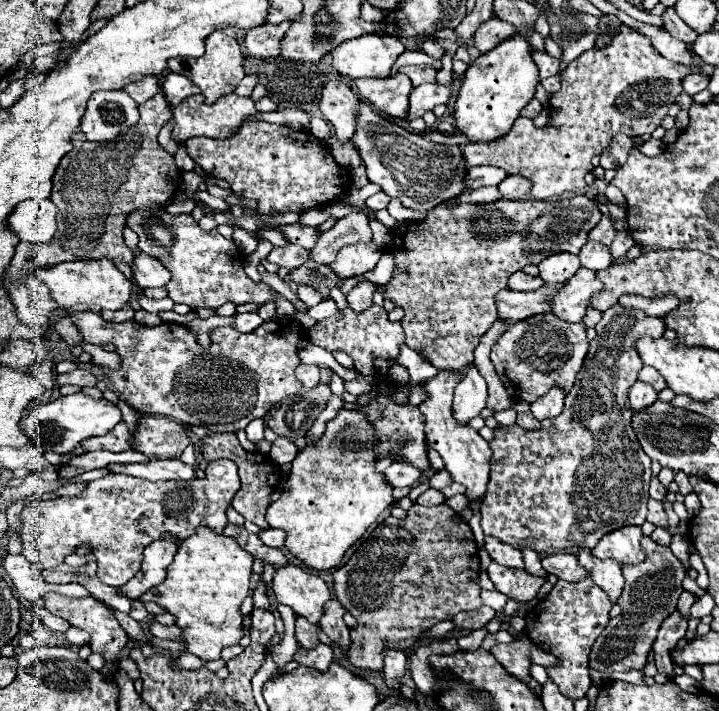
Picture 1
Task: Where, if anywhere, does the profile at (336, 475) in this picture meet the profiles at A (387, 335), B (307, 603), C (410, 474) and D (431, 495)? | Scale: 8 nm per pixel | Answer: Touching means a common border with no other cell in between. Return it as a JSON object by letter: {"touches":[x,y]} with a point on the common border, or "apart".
{"A":"apart","B":{"touches":[310,569]},"C":{"touches":[386,481]},"D":"apart"}

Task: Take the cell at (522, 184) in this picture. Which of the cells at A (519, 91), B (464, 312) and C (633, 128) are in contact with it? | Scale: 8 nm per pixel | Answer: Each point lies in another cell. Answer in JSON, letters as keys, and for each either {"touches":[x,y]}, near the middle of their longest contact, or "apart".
{"A":"apart","B":{"touches":[514,199]},"C":{"touches":[526,178]}}

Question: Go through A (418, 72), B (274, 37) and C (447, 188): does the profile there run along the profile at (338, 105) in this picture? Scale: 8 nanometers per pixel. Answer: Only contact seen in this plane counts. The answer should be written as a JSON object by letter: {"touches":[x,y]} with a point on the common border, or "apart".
{"A":"apart","B":"apart","C":{"touches":[356,120]}}

